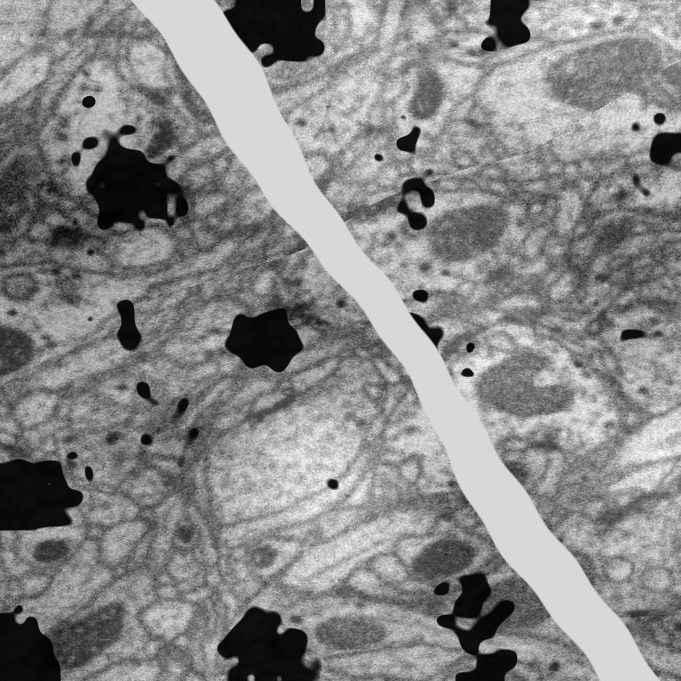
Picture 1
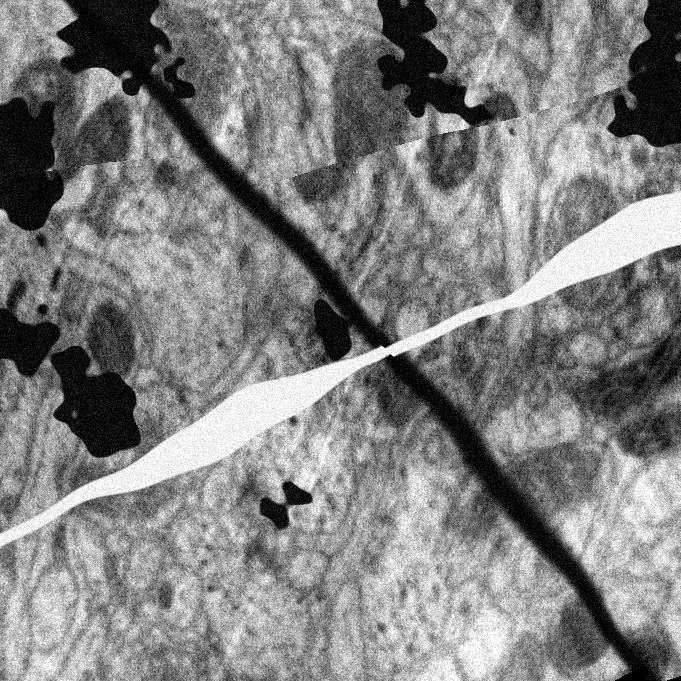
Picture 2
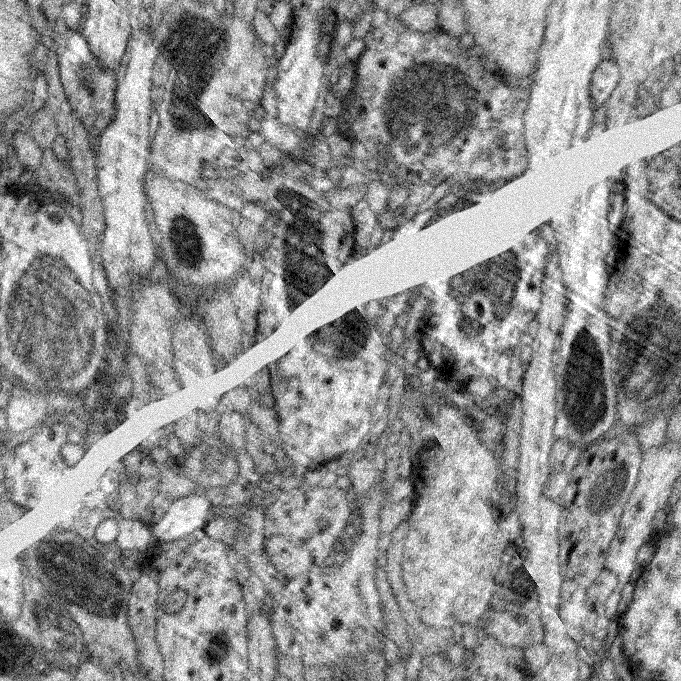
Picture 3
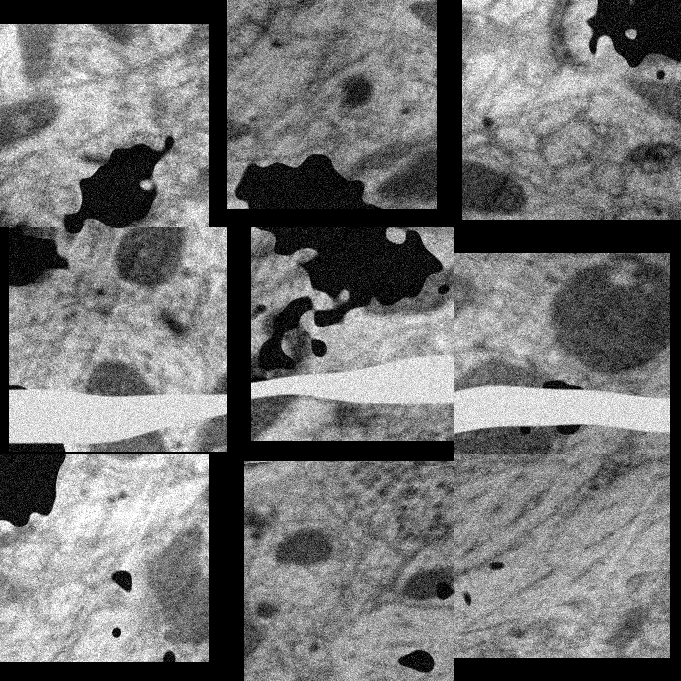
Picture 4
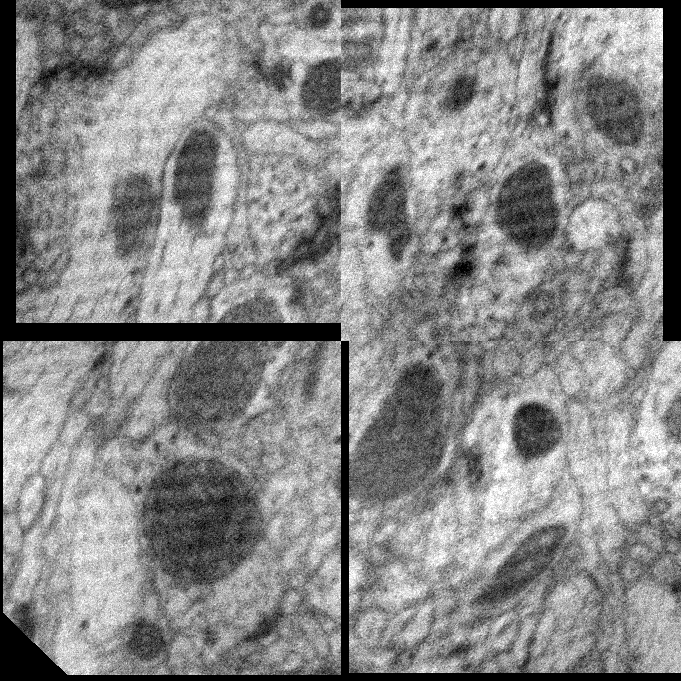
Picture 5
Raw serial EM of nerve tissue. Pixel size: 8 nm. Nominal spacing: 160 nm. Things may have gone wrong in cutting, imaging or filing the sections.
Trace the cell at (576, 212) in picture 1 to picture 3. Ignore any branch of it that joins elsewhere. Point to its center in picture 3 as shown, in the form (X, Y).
(277, 134)

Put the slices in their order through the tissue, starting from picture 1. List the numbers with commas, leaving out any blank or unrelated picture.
1, 3, 2, 5, 4

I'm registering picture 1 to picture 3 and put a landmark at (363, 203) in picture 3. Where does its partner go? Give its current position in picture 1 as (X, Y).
(533, 287)

